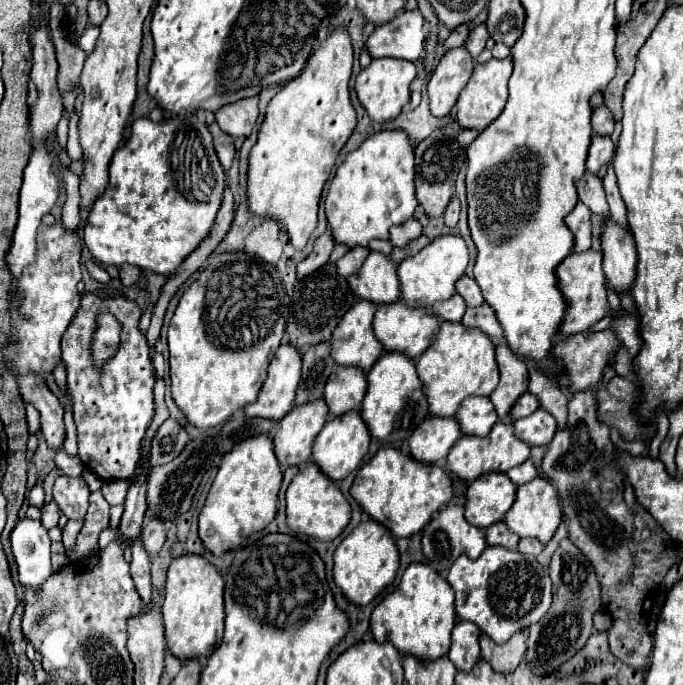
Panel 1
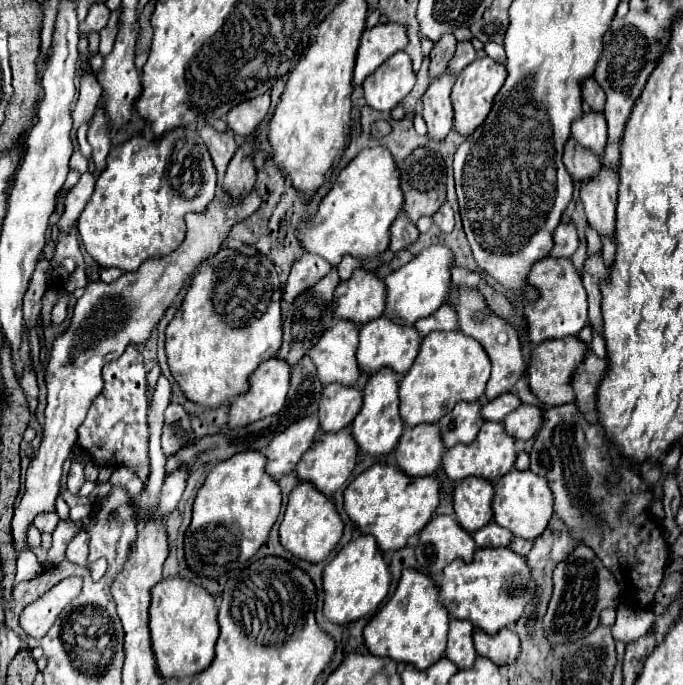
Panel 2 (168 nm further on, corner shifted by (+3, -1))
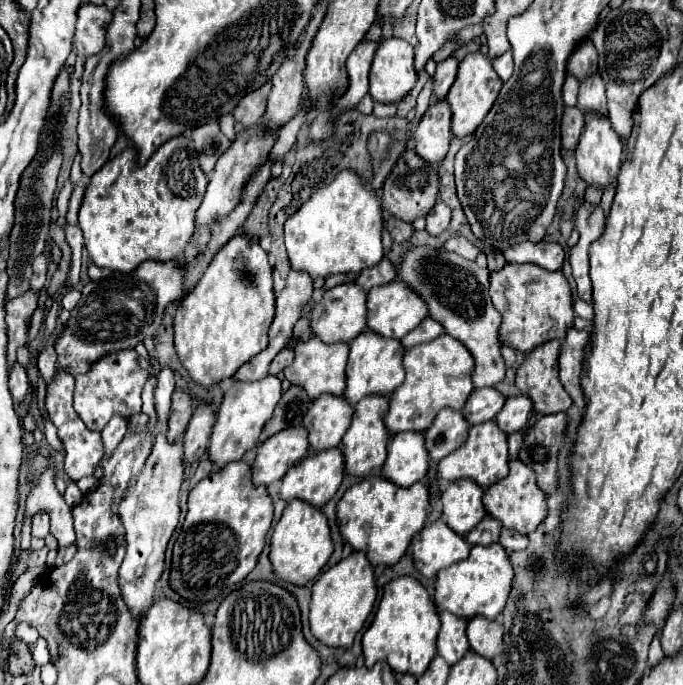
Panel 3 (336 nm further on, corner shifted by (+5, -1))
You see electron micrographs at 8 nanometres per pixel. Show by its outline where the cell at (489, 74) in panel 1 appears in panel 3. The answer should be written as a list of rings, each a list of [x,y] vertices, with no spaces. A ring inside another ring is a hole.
[[[480,52],[468,54],[460,62],[456,82],[452,84],[452,88],[450,88],[448,96],[446,96],[446,100],[450,102],[450,108],[452,108],[452,134],[458,136],[458,138],[464,138],[464,136],[472,134],[480,126],[480,122],[484,120],[488,110],[492,108],[500,88],[502,88],[502,80],[494,72],[490,58],[482,56]]]

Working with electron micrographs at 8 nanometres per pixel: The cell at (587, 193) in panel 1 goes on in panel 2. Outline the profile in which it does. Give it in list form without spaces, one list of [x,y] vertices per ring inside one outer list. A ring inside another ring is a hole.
[[[572,138],[566,142],[564,164],[566,164],[570,176],[576,180],[586,180],[600,170],[600,158],[592,156],[592,152],[584,150],[582,146],[576,146],[576,142],[572,142]]]

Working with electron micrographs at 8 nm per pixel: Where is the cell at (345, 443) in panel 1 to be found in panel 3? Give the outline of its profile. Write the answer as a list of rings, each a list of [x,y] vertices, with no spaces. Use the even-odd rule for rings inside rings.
[[[340,448],[320,450],[294,464],[282,478],[280,498],[300,498],[322,508],[344,480],[344,462]]]

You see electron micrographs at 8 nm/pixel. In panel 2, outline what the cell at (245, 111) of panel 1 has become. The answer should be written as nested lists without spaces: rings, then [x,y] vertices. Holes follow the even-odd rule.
[[[266,92],[252,100],[240,102],[240,106],[234,106],[226,116],[226,122],[234,134],[246,138],[256,128],[256,124],[268,114],[268,110],[270,110],[270,94]]]

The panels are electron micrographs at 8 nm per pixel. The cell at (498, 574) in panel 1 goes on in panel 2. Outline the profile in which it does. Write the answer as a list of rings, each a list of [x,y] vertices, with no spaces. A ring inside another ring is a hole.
[[[480,548],[470,564],[454,560],[444,568],[444,580],[440,584],[440,604],[450,616],[470,620],[486,634],[496,634],[500,628],[512,626],[524,612],[528,600],[536,594],[534,580],[526,562],[510,548]]]

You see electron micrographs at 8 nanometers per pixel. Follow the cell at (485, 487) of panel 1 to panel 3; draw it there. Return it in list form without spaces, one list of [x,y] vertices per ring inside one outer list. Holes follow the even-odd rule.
[[[458,480],[442,494],[444,520],[460,536],[466,536],[484,516],[484,490],[472,480]]]

